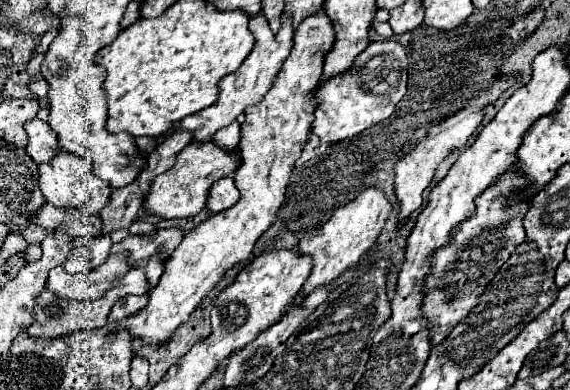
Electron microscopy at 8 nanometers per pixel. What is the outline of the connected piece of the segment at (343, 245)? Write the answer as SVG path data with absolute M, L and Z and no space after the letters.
M366 189L354 201L346 203L344 207L340 207L332 215L332 219L318 229L318 233L314 237L300 239L298 253L310 255L314 267L312 267L312 275L304 283L304 289L300 289L300 293L292 301L292 307L298 307L304 301L304 297L310 295L316 287L332 283L344 271L348 271L350 267L358 265L362 255L366 251L370 251L372 245L376 243L376 239L378 239L388 215L390 215L390 209L392 209L392 205L386 201L386 195L380 189Z

